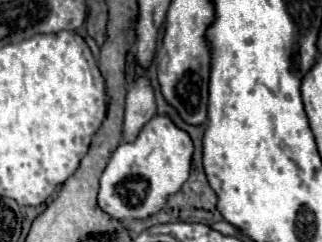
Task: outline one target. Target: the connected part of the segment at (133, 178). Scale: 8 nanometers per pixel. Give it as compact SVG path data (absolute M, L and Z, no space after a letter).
M153 115L137 139L127 143L123 141L111 155L103 175L99 189L99 207L107 211L111 217L123 219L145 219L163 207L167 195L179 191L179 187L187 181L191 169L193 141L187 131L179 129L169 115Z

